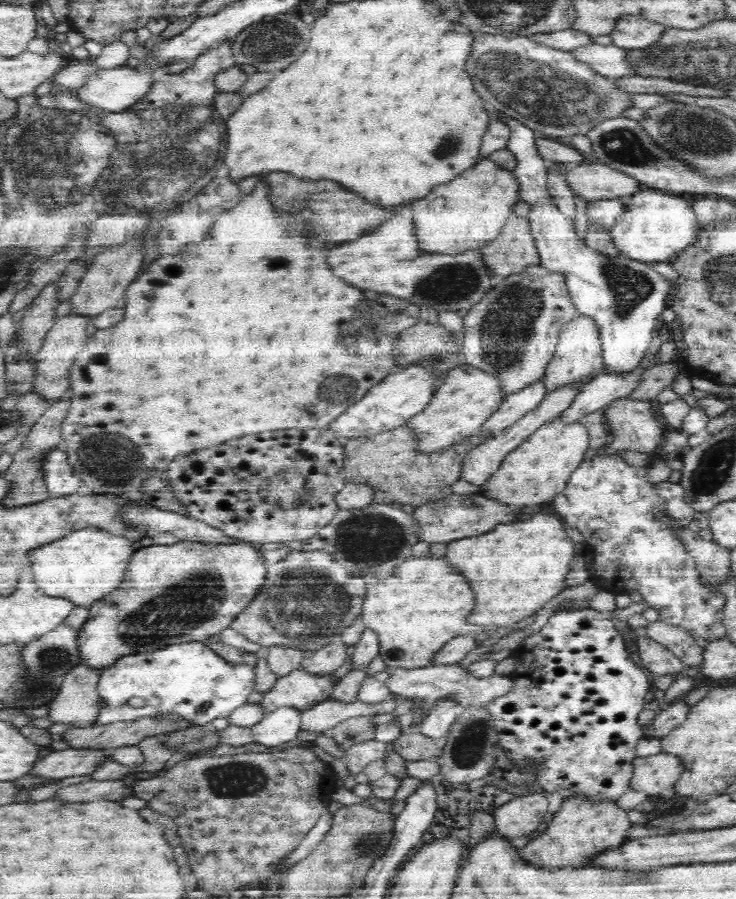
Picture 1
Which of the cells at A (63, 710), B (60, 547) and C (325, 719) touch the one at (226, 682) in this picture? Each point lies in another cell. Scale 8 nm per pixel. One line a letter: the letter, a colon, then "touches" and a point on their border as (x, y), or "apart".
A: touches (96, 686)
B: apart
C: apart

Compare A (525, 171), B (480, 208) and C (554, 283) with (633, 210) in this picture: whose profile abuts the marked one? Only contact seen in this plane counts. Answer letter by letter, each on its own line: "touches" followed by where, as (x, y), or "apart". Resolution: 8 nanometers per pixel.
A: touches (631, 258)
B: apart
C: apart

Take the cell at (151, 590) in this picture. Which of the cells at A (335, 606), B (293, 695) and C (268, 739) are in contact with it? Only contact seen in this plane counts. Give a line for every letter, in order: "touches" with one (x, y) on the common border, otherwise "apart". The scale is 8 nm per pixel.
A: touches (250, 599)
B: apart
C: apart

